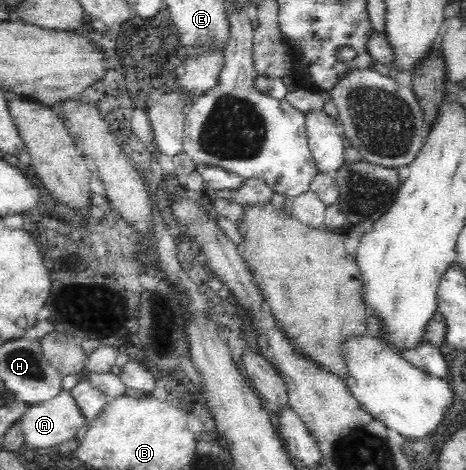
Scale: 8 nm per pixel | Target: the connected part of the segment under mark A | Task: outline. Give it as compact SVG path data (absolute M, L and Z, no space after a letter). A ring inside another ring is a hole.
M62 389L57 397L28 406L18 422L21 424L26 447L33 450L45 449L45 447L56 449L59 443L65 443L65 441L75 438L75 433L84 424L84 417L70 391Z

